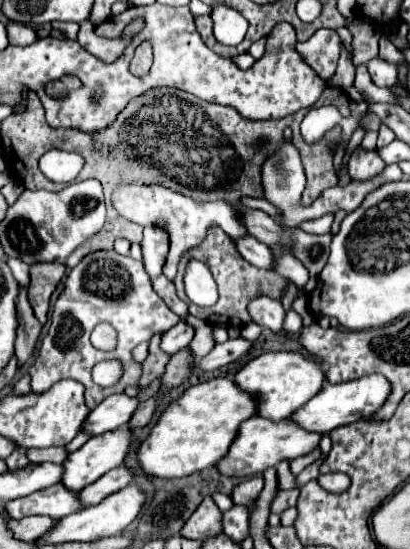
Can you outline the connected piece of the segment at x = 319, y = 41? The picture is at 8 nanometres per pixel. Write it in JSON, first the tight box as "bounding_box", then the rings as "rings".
{"bounding_box":[297,28,341,80],"rings":[[[321,28],[307,42],[297,44],[297,50],[299,54],[303,54],[305,62],[309,62],[313,70],[317,70],[317,74],[323,80],[329,80],[337,68],[339,44],[341,44],[341,38],[337,36],[335,30]]]}

